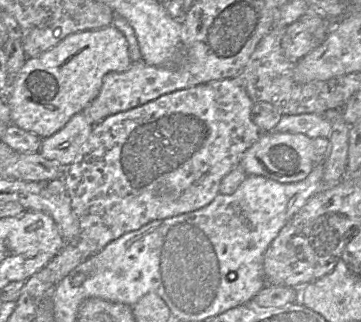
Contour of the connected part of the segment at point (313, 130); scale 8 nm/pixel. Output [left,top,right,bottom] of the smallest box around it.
[274,114,332,139]

